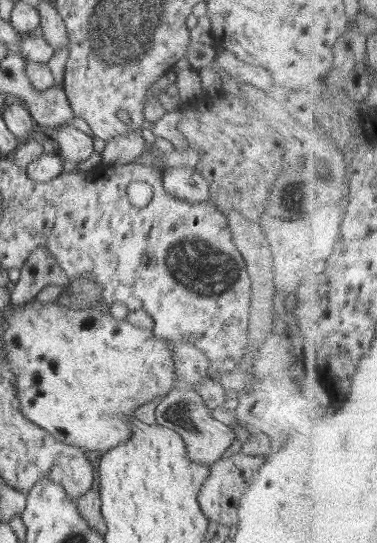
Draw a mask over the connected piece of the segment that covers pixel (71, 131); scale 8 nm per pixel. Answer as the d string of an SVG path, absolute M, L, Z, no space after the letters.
M60 125L56 130L58 153L63 161L79 163L90 157L94 151L93 137L72 126Z

